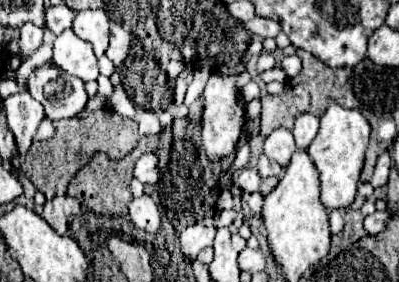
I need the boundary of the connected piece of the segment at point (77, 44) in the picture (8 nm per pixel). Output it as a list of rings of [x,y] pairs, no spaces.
[[[71,29],[63,31],[55,39],[51,63],[67,75],[79,77],[83,83],[97,81],[99,77],[97,57],[93,55],[93,49],[89,47],[89,43],[79,39]]]

